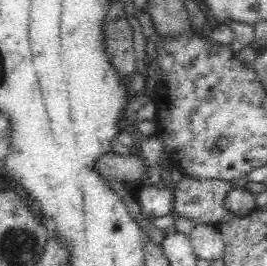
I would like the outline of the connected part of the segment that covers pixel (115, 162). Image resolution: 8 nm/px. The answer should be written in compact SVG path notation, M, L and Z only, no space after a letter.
M135 151L131 156L116 153L105 154L97 160L97 173L105 179L128 183L146 184L149 182L150 167L144 158Z

